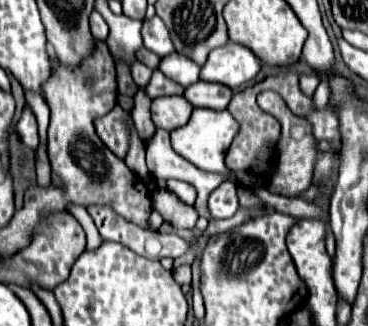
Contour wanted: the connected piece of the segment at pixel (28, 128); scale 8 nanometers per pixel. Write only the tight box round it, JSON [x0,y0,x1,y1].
[16,106,40,155]

